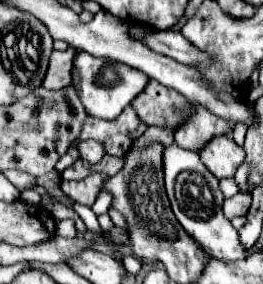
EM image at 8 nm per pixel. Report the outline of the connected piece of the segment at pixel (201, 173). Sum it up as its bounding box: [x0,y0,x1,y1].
[163,144,247,260]

